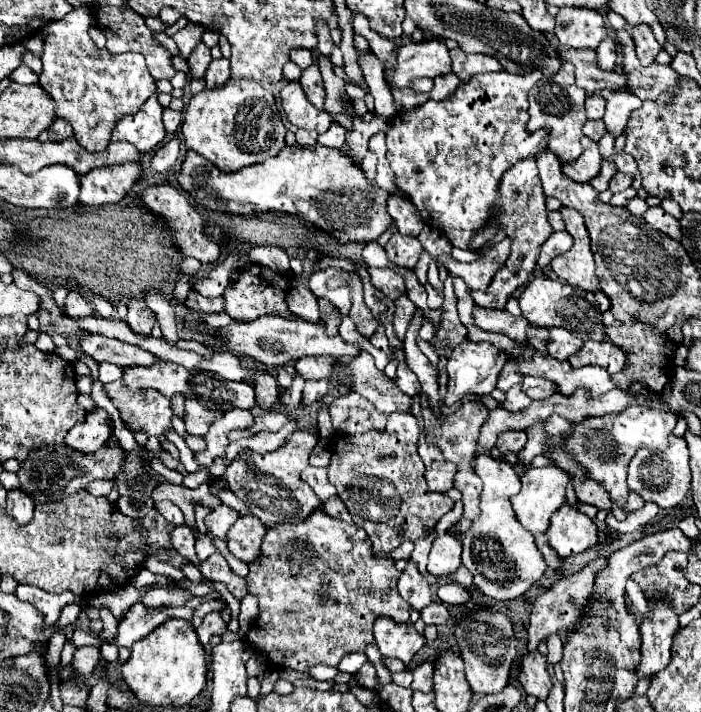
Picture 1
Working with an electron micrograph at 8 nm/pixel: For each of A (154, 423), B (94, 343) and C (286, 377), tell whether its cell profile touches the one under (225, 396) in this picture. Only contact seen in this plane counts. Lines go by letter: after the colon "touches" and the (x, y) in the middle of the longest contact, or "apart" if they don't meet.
A: touches (144, 389)
B: touches (142, 366)
C: apart

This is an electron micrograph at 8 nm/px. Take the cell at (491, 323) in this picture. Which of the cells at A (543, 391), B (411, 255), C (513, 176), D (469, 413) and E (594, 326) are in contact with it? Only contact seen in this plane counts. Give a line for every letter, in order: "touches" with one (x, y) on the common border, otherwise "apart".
A: apart
B: apart
C: touches (490, 307)
D: apart
E: touches (527, 320)

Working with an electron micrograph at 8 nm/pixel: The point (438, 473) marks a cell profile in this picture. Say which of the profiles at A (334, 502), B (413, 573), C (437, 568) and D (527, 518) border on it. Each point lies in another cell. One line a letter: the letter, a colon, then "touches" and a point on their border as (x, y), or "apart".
A: apart
B: apart
C: apart
D: apart

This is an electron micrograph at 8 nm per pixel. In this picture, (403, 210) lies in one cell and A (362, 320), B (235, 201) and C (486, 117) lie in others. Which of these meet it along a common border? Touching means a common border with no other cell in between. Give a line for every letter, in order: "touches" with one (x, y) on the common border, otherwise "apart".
A: apart
B: touches (388, 211)
C: touches (416, 209)

